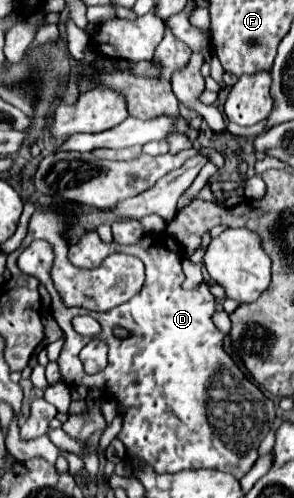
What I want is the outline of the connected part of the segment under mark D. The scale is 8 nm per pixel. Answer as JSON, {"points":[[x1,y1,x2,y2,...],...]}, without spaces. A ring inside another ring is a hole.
{"points":[[91,231,79,243,73,243,69,247,69,261,77,267,91,269,91,267,97,267,103,257,107,257,109,253,115,253,115,251,125,251,125,253,139,257,145,263,147,279,143,283,141,293,137,293,125,305,119,305,117,309,111,309,105,313,93,313,93,311,87,311,81,307,61,305,61,297,59,297,59,293,55,293,53,281,49,279,51,265,53,265,53,249,49,247,47,241,33,241,19,255,19,269,23,273,39,279,39,283,43,283,53,297,51,313,65,333,65,345,63,345,63,351,59,355,59,369,61,369,65,383,71,387,85,385,89,389,101,389,103,393,109,393,111,397,115,397,119,401,119,411,121,409,125,411,123,431,117,435,117,439,123,441,123,445,131,457,137,457,141,463,151,465,157,473,171,473,171,471,177,473,183,469,207,467,207,469,217,469,217,471,229,473,235,479,241,479,257,461,261,439,269,433,269,429,275,423,275,405,269,397,263,395,263,391,257,385,253,385,245,377,245,373,235,365,235,361,223,351,223,337,225,335,219,333,215,329,215,325,211,323,211,315,215,313,215,307,213,307,215,299,209,293,209,285,203,281,197,291,185,291,181,287,185,281,185,273,181,269,181,253,183,251,181,251,179,241,175,241,167,233,149,233,137,245,119,245,115,241,111,245,105,245,99,239,99,235,95,231],[77,315,95,317,101,325,101,333,97,337,109,345,109,365,95,375,85,373,83,365,79,361,79,351,93,337,83,337,73,329,71,321],[115,325,129,329,133,335,129,339,123,339,123,341,117,339,113,335],[209,413,227,413,227,415,233,413,231,415,233,421,225,421,221,427,219,421,215,425,215,419,211,419]]}

